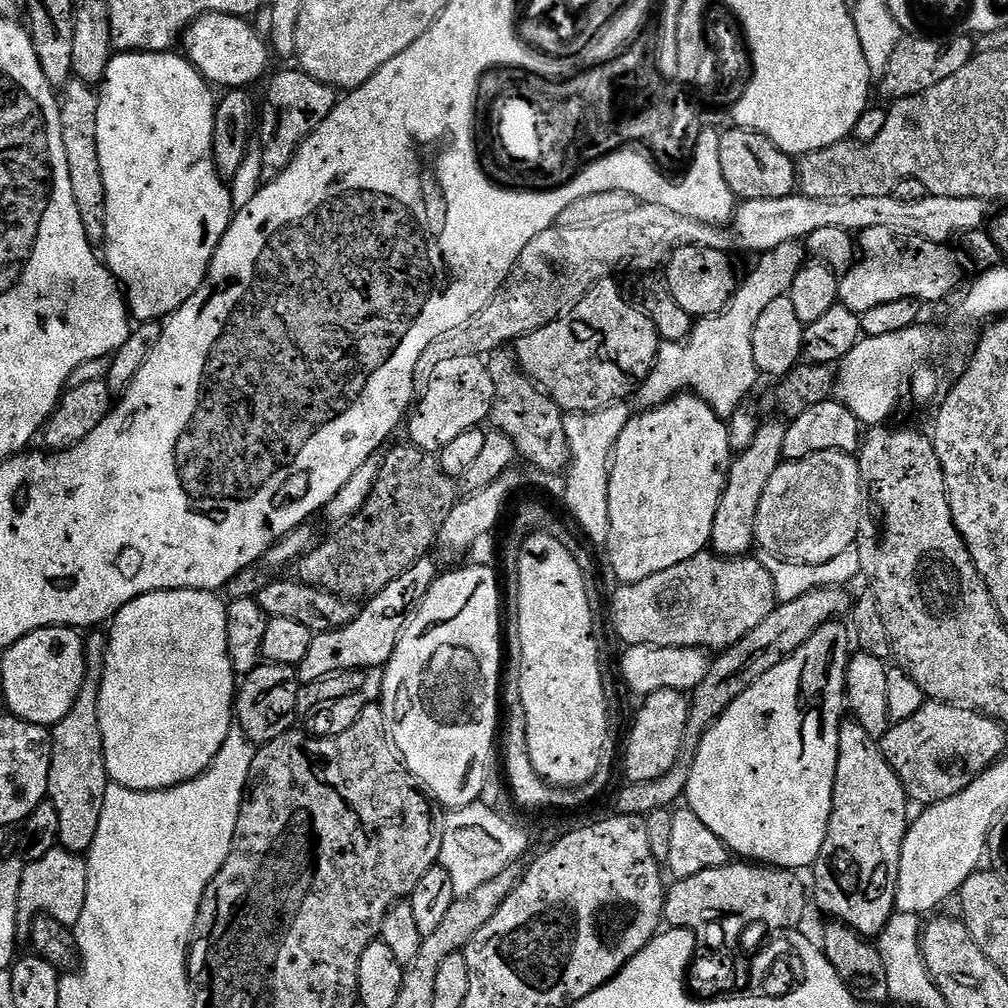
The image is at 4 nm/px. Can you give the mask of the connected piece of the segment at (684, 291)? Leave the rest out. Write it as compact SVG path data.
M677 246L671 249L667 257L667 295L676 299L678 306L682 306L682 310L686 310L686 314L694 318L718 315L732 303L732 295L736 293L738 287L736 272L728 259L725 253L713 248Z

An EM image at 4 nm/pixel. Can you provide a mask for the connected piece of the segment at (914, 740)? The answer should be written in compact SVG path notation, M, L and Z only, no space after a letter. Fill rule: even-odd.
M925 702L918 710L918 714L905 720L895 721L888 732L879 737L878 749L885 762L899 778L909 801L916 803L917 800L920 806L927 806L958 794L966 786L970 786L970 782L974 782L974 778L978 778L981 772L1001 759L1005 755L1004 736L1006 736L1005 729L980 712L969 708L958 708L954 704Z

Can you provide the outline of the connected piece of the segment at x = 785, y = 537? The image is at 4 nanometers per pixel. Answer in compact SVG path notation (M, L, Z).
M815 452L774 470L756 515L756 544L794 564L821 564L853 547L860 531L860 462L847 452Z

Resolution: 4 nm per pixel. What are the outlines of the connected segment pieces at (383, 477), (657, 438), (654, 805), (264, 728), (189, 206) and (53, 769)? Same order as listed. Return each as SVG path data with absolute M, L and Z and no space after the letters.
M403 443L397 448L389 447L383 453L384 460L379 461L376 481L362 510L358 510L358 514L354 514L343 524L333 527L333 532L325 540L323 537L296 561L294 576L299 583L321 588L323 592L342 596L345 600L364 602L377 596L383 588L390 586L390 582L394 582L394 578L398 578L412 564L429 555L428 551L437 543L442 522L446 522L450 510L457 502L458 484L453 477L440 470L439 459L433 453L423 452L411 443Z
M691 394L673 396L662 406L641 411L626 422L608 465L610 528L606 551L620 584L642 582L642 578L670 570L670 566L678 566L678 562L686 562L709 547L714 514L734 459L727 432L727 423L712 407Z
M844 586L835 588L815 588L812 592L802 594L802 598L794 598L777 603L776 608L750 634L746 634L736 644L723 649L720 656L711 661L706 678L698 682L698 686L690 693L688 721L684 726L684 740L680 743L680 753L672 768L665 776L654 778L650 782L637 784L625 783L624 789L616 796L617 816L649 816L654 810L671 809L676 799L683 797L688 790L688 779L694 770L696 750L701 747L702 737L727 713L730 706L743 697L752 685L759 682L770 670L781 667L792 653L800 651L801 646L808 643L810 636L816 635L816 629L823 624L831 624L847 617L854 603L854 596Z
M261 662L256 665L253 672L248 673L239 681L236 689L236 702L234 705L234 720L238 725L239 731L251 742L253 746L263 746L274 738L278 738L282 730L293 727L292 719L294 712L288 708L288 704L296 707L296 690L298 687L298 676L289 665L270 664Z
M175 51L166 52L122 52L113 55L108 61L108 69L98 88L98 162L102 170L102 182L106 194L104 207L104 238L102 256L106 267L116 277L124 294L129 313L140 322L160 322L177 312L197 284L204 279L212 256L218 250L226 230L232 225L234 209L232 207L232 189L216 173L212 158L212 135L214 134L217 101L213 98L213 89L188 60Z
M92 674L85 675L84 685L74 702L74 706L66 714L66 718L59 720L51 729L52 761L48 774L47 799L52 805L52 811L56 813L56 839L59 847L65 852L77 854L87 853L88 848L94 842L94 834L98 830L98 818L102 814L102 802L104 792L110 783L110 774L104 765L104 747L100 738L100 723L98 722L98 710L96 703L100 697L100 686L97 677Z

